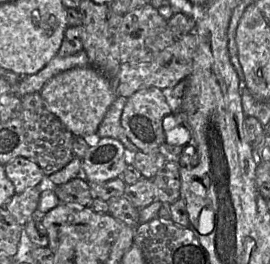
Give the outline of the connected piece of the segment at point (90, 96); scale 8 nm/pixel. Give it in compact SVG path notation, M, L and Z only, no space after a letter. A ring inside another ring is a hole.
M90 65L57 74L45 83L40 94L46 108L57 116L74 136L84 138L96 134L107 110L117 97L111 80Z

